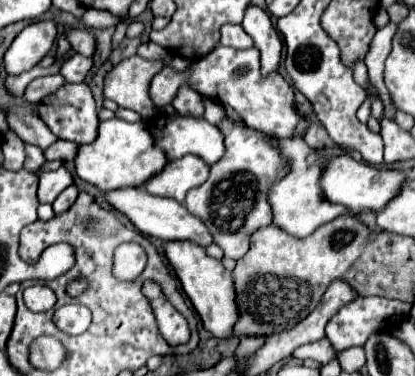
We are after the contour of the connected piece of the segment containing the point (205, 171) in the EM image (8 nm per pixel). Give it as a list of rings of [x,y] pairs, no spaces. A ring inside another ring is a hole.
[[[185,156],[169,162],[167,168],[163,168],[159,176],[147,180],[143,188],[149,194],[167,196],[167,198],[175,198],[177,202],[183,202],[185,194],[197,184],[203,184],[207,176],[209,176],[209,166],[203,160],[199,160],[197,156]]]

